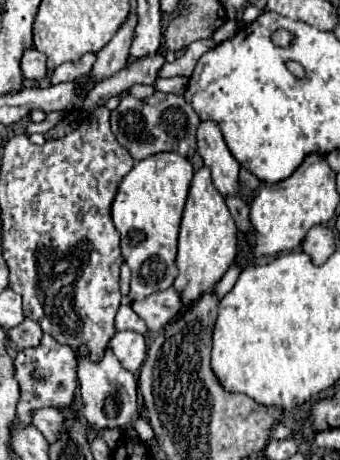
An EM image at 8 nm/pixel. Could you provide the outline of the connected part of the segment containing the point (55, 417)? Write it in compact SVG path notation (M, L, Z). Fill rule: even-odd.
M40 408L32 412L32 424L42 432L48 442L58 440L58 436L62 434L62 420L64 416L56 408Z

